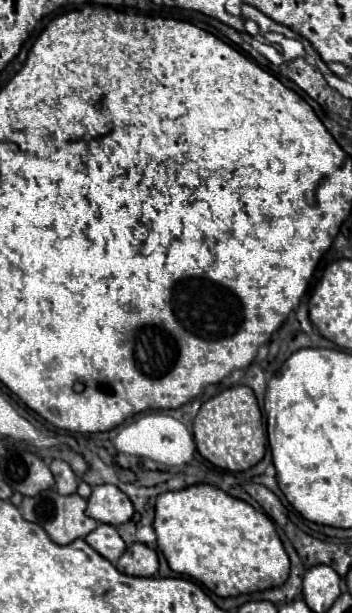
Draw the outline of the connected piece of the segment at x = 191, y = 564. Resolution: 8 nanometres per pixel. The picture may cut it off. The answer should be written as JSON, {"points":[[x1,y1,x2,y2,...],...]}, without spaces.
{"points":[[194,484,178,492,160,494,156,498,152,526,158,538,158,548,168,560,168,566,178,574,198,580,218,596,238,596,258,588,262,590,268,586,280,586,288,578,290,560,284,552,274,522,266,514,254,510,248,502,234,498,216,486]]}

